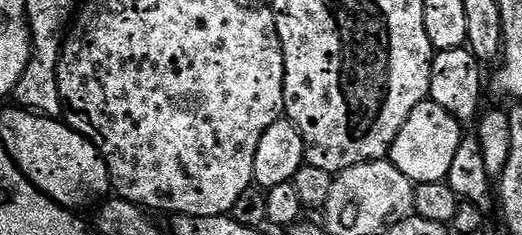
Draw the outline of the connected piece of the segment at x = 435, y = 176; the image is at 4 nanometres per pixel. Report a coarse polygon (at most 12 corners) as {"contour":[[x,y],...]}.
{"contour":[[430,100],[405,121],[390,161],[413,184],[447,180],[459,118]]}

